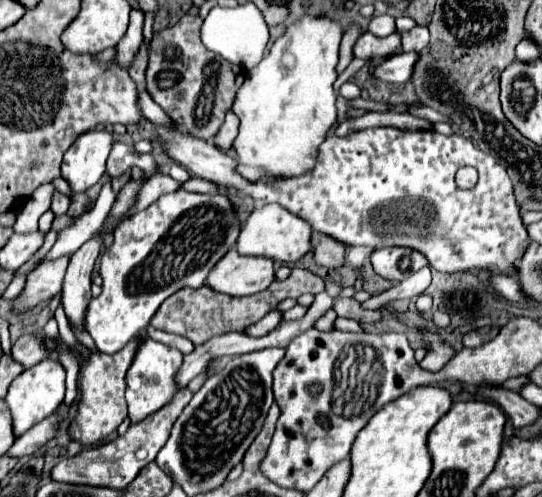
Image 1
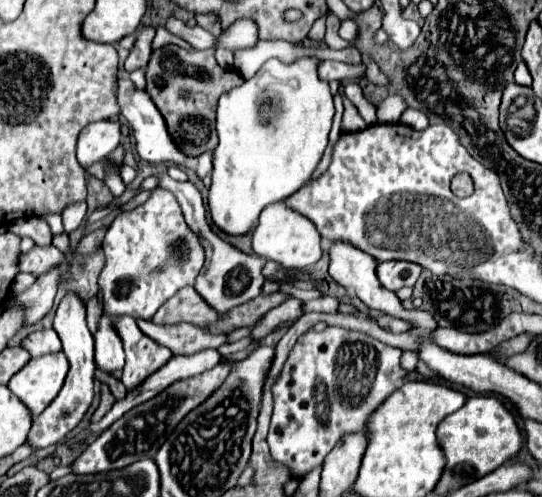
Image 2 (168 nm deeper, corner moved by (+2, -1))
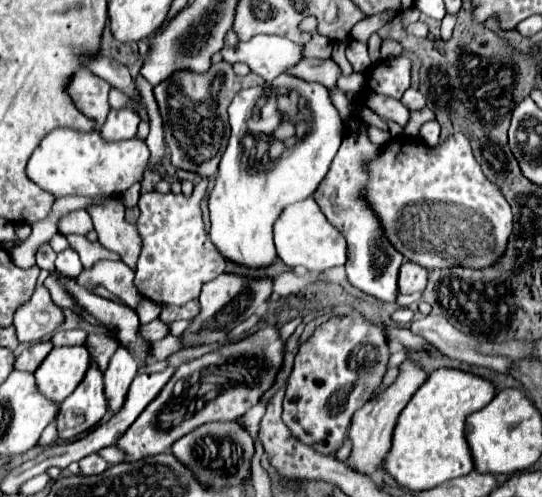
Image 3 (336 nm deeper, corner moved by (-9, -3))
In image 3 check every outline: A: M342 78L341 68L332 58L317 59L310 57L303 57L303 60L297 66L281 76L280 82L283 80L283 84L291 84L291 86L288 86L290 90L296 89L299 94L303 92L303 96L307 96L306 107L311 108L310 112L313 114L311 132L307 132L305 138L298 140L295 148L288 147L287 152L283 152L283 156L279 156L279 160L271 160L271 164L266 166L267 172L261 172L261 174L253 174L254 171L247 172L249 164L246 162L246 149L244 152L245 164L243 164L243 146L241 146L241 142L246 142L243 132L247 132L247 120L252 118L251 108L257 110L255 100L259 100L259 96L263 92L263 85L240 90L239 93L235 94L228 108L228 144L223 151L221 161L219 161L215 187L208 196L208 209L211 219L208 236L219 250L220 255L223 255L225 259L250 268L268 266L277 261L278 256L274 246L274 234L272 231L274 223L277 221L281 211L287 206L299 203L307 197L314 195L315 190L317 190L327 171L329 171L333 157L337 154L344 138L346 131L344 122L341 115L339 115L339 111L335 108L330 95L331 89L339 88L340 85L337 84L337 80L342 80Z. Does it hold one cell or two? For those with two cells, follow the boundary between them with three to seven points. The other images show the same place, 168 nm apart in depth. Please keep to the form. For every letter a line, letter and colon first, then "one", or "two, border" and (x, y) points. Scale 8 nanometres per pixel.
A: two, border (287, 73), (302, 79), (317, 81), (329, 91)

